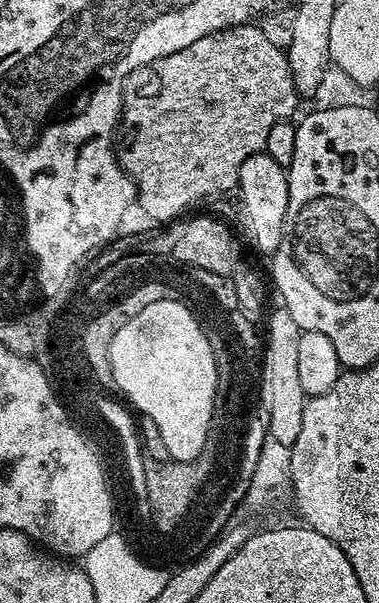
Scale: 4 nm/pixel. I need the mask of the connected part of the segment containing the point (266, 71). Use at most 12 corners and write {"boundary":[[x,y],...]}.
{"boundary":[[253,22],[125,80],[151,219],[234,191],[299,93]]}

